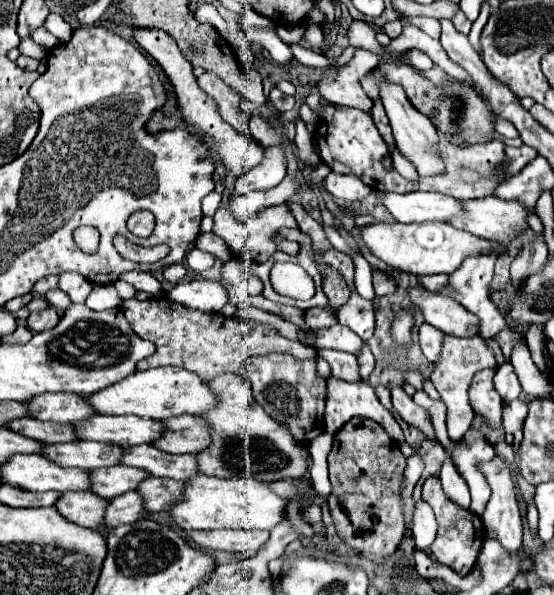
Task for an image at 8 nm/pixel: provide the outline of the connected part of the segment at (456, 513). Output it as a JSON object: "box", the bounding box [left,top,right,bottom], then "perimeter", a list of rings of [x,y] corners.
{"box":[423,478,485,576],"perimeter":[[[427,478],[425,484],[423,484],[423,500],[431,504],[433,512],[435,512],[435,518],[439,522],[439,532],[437,532],[437,540],[433,542],[431,546],[431,554],[437,562],[453,568],[459,576],[467,576],[475,562],[477,562],[477,556],[479,556],[479,550],[483,546],[483,540],[485,540],[485,534],[483,534],[483,522],[469,510],[453,504],[443,488],[441,488],[441,482],[439,478]]]}

